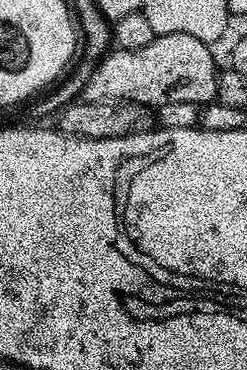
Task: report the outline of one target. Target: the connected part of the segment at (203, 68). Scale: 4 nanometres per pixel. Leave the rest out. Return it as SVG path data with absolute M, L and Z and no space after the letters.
M194 34L156 35L148 46L140 50L109 51L87 73L83 99L90 102L103 100L129 100L147 104L155 110L166 102L194 102L198 106L216 100L216 78L218 67L205 41L194 38Z

